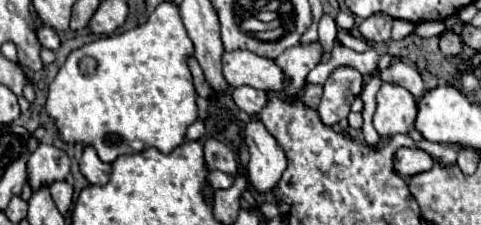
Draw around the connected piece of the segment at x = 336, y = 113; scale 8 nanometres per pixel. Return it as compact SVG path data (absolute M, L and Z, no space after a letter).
M337 67L329 75L325 83L325 93L317 107L317 115L323 121L323 125L333 127L349 115L351 103L361 93L361 81L361 73L351 67Z

